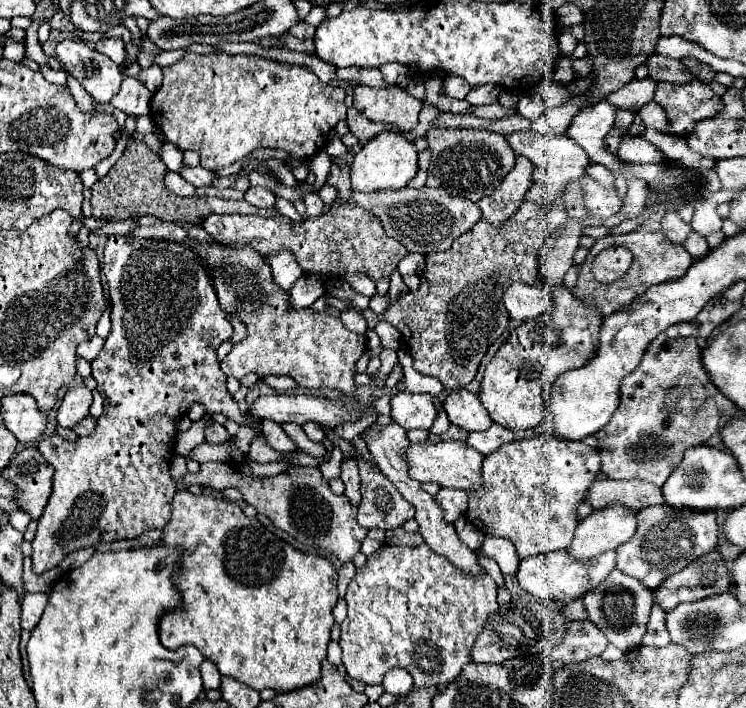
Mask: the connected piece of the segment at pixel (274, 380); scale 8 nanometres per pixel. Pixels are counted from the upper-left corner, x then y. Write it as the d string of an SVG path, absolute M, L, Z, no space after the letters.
M263 376L261 380L263 380L267 386L275 388L275 390L279 390L279 392L283 392L283 390L291 390L291 388L295 386L295 380L285 378L285 376Z

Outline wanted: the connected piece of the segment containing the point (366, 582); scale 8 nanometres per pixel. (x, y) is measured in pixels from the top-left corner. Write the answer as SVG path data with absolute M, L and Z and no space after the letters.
M427 544L421 546L381 546L377 552L373 552L367 558L367 564L363 568L357 570L355 578L349 582L347 588L347 608L349 614L347 618L341 622L341 638L339 644L343 648L343 664L347 668L347 674L355 680L361 680L365 684L383 684L383 676L385 672L389 672L391 668L403 668L413 676L415 686L447 686L451 680L455 680L459 676L459 672L463 670L463 666L467 662L471 662L471 646L475 642L475 638L479 636L479 630L483 630L483 624L487 622L487 618L499 610L499 602L497 602L497 584L493 582L493 578L489 574L467 574L465 570L459 570L455 564L447 562L447 558L443 558L441 554L435 554Z

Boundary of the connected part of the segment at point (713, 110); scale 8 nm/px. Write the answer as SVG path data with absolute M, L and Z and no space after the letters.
M697 78L695 82L687 82L687 86L657 82L655 102L665 108L671 120L669 132L679 136L691 132L697 120L711 118L721 110L721 98Z

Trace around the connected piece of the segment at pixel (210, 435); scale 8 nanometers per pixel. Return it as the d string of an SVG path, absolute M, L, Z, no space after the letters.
M211 424L205 430L205 442L209 442L209 444L221 444L225 440L229 440L229 434L227 434L227 430L221 424Z

